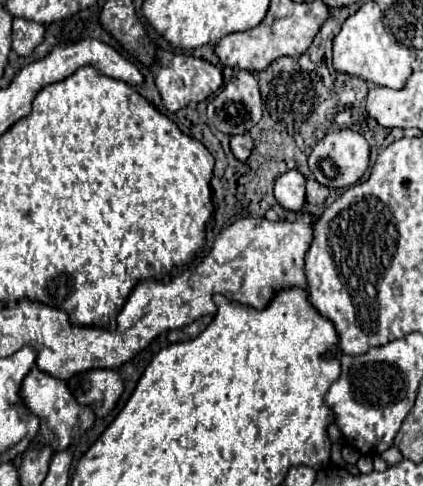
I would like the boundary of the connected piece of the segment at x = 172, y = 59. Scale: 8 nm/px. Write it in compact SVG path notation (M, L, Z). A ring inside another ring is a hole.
M162 54L162 58L154 56L152 70L154 70L154 84L168 112L178 112L190 102L198 104L208 96L212 96L212 92L216 92L222 86L222 72L210 62L194 56L184 56L184 54Z

